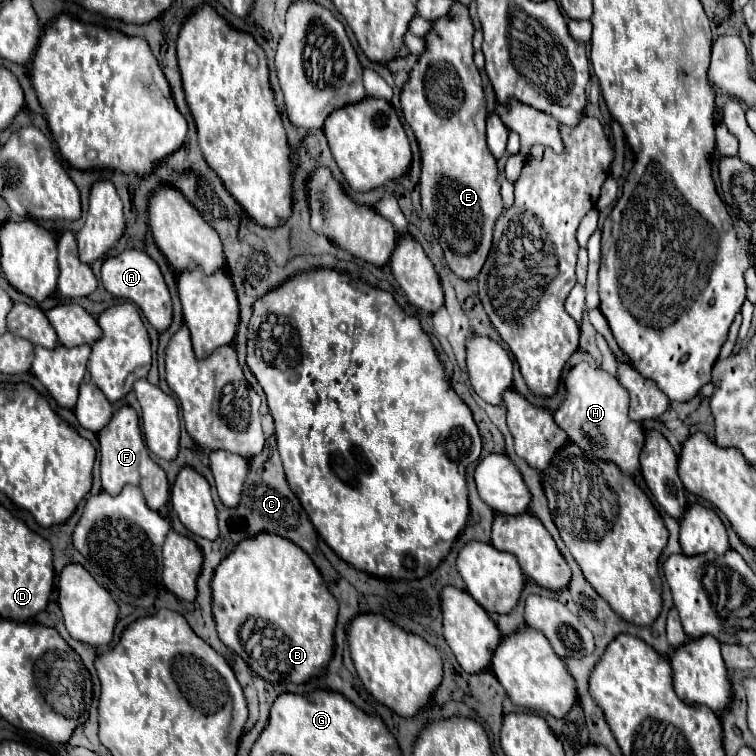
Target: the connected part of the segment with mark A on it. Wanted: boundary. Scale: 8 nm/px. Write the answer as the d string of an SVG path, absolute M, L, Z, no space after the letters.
M125 248L121 254L111 256L103 262L101 266L101 282L105 286L107 292L111 292L117 298L125 298L133 304L137 304L145 318L149 320L149 324L157 330L163 332L169 328L171 324L171 316L173 316L173 308L171 308L171 296L169 290L165 286L165 280L161 276L159 266L155 264L153 258L149 258L143 250L137 248Z

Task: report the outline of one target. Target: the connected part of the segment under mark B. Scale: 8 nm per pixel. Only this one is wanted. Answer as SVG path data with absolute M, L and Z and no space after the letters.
M267 532L241 540L215 568L211 590L213 618L221 642L237 652L257 676L271 684L303 684L323 674L333 656L333 628L339 606L317 566L299 546Z

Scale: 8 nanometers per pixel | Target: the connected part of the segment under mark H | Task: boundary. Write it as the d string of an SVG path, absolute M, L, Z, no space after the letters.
M581 362L581 364L573 366L565 378L565 400L553 412L553 416L555 416L557 426L567 432L569 440L579 444L585 452L591 452L591 456L615 462L627 476L639 470L639 454L643 448L645 430L639 422L633 422L629 418L629 396L627 396L627 390L619 384L619 380L615 376L607 374L601 368L593 368L589 362Z

